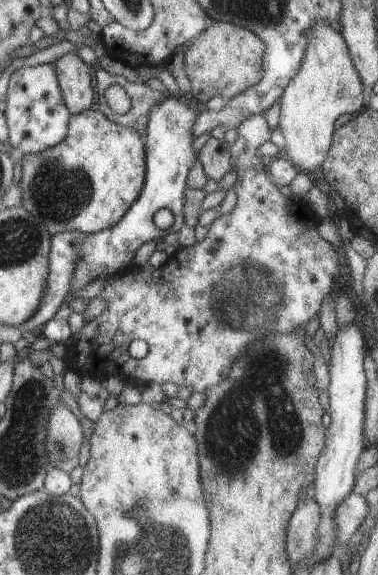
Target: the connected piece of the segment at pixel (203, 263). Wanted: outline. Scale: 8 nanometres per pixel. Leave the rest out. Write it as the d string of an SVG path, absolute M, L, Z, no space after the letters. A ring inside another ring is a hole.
M258 114L244 120L237 128L237 139L230 145L230 161L237 168L237 181L235 182L235 194L237 202L235 207L227 213L217 217L211 225L209 225L208 233L199 243L187 248L177 248L173 255L169 256L165 263L157 269L151 268L149 263L139 269L123 270L122 273L111 275L109 279L104 279L103 287L98 297L105 301L105 311L98 317L85 321L81 331L72 335L72 346L66 347L65 358L71 362L71 366L67 369L73 371L81 371L81 373L93 373L94 379L103 379L107 376L116 376L123 383L132 386L143 386L147 383L157 383L159 385L170 382L178 388L186 387L192 392L205 392L208 388L218 385L226 374L229 373L230 366L233 364L234 358L240 357L241 353L255 340L255 335L259 331L259 337L263 333L290 333L298 326L304 328L309 321L319 316L321 305L324 300L332 293L339 289L337 281L344 274L343 263L338 259L336 249L333 245L323 241L317 234L316 228L320 224L321 218L312 211L304 200L289 200L285 198L279 191L279 187L269 182L265 175L265 167L263 167L260 159L255 155L257 147L269 140L271 130L268 129L263 114ZM135 339L143 340L148 346L148 353L143 359L133 359L129 356L129 343Z

